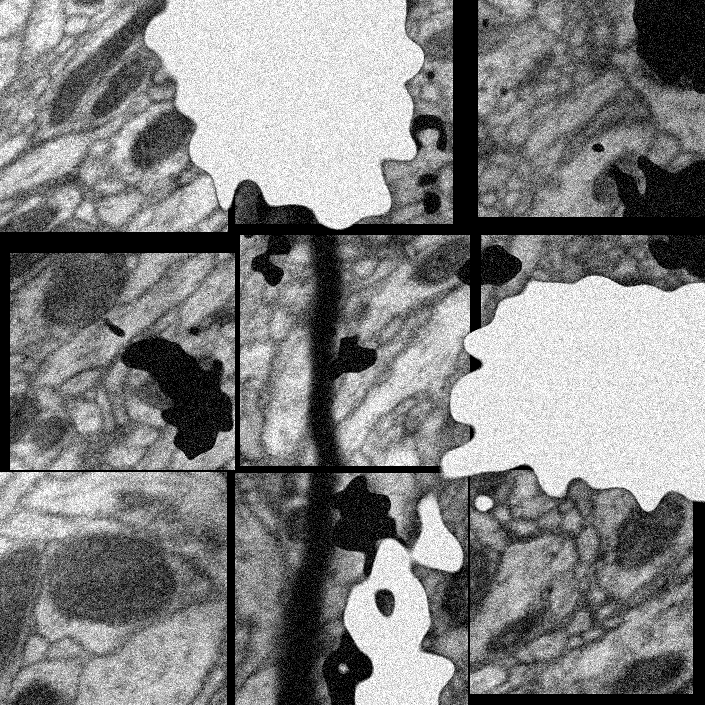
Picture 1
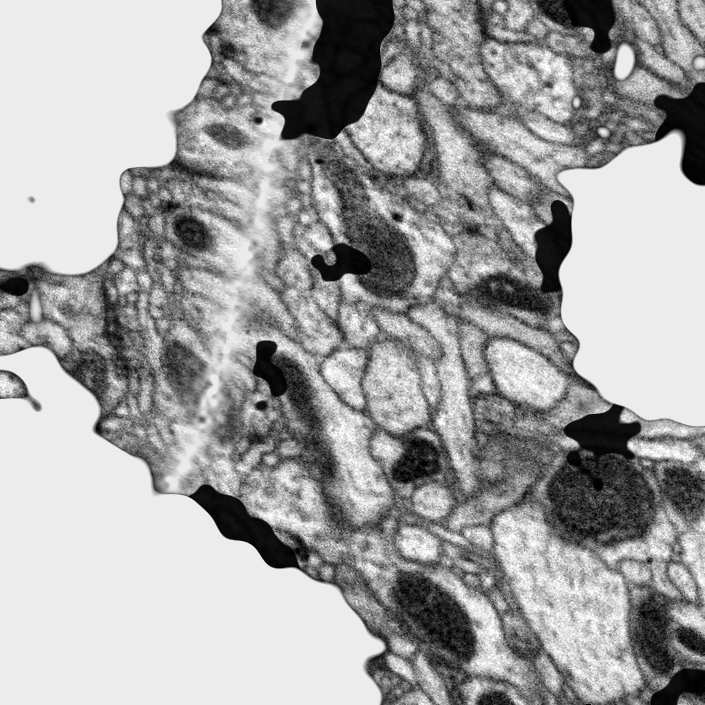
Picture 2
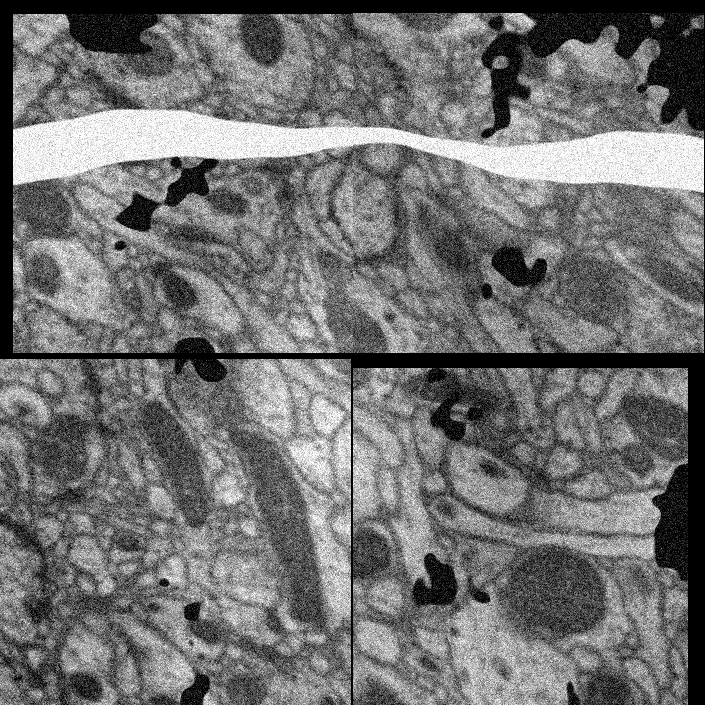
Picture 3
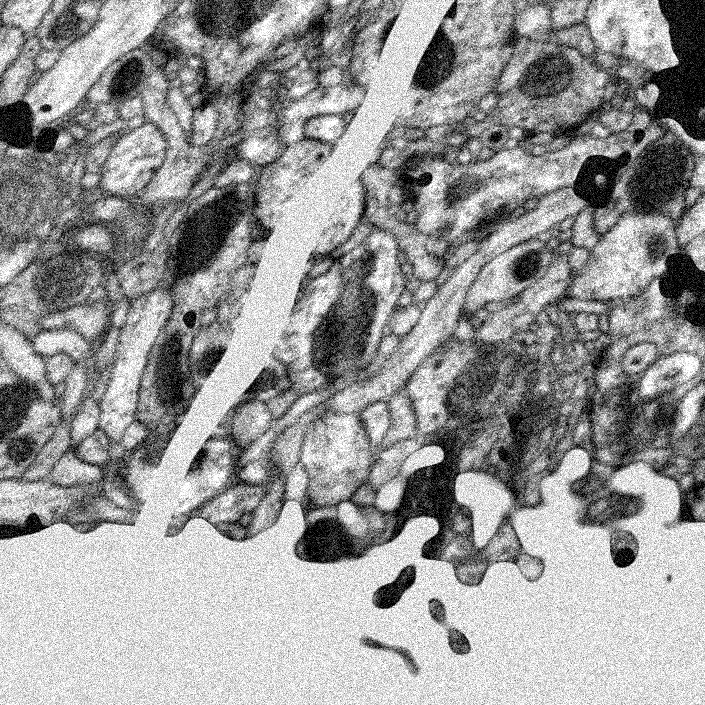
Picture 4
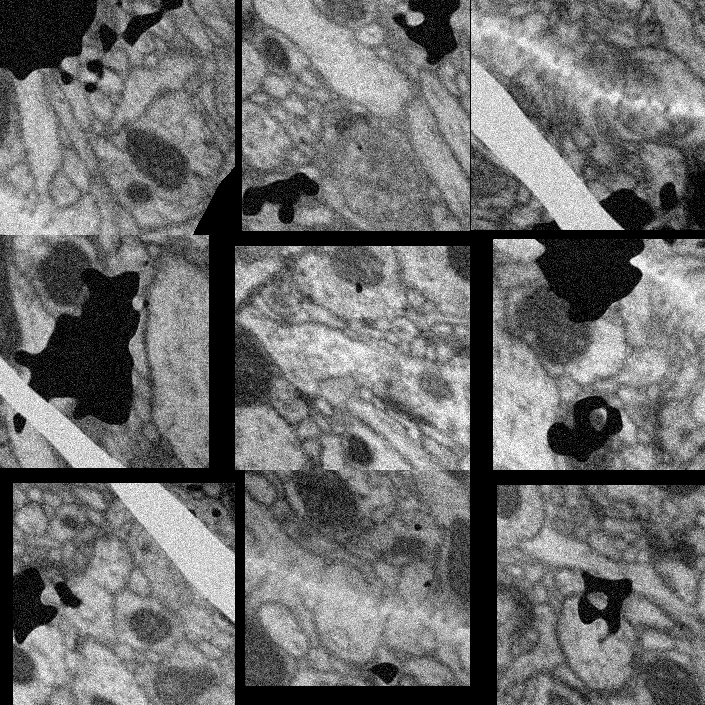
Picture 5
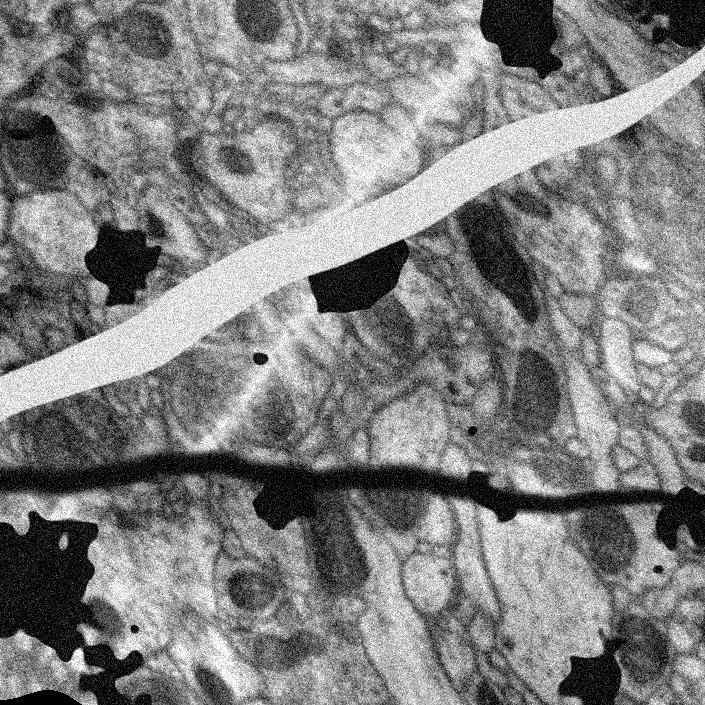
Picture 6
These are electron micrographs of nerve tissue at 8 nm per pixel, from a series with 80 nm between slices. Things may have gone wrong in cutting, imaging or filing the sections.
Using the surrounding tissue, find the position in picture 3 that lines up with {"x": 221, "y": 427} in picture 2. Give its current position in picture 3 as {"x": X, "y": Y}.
{"x": 196, "y": 510}

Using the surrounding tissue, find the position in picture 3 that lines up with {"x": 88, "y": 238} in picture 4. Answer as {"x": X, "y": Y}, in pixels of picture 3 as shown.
{"x": 564, "y": 249}

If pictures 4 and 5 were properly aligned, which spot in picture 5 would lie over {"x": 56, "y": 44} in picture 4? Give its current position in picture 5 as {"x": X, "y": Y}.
{"x": 354, "y": 19}

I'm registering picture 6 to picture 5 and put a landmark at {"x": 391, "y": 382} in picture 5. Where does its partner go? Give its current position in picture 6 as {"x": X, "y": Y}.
{"x": 189, "y": 157}

